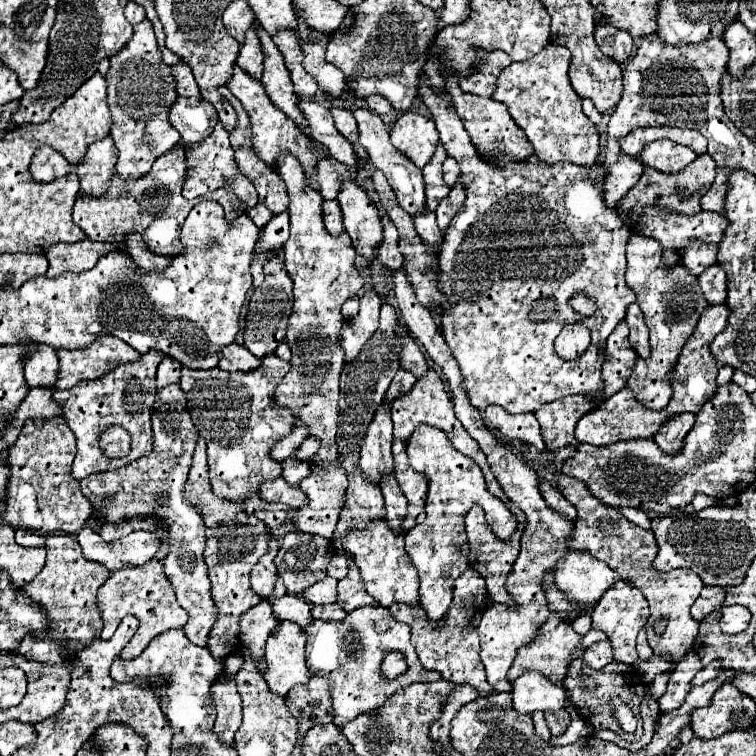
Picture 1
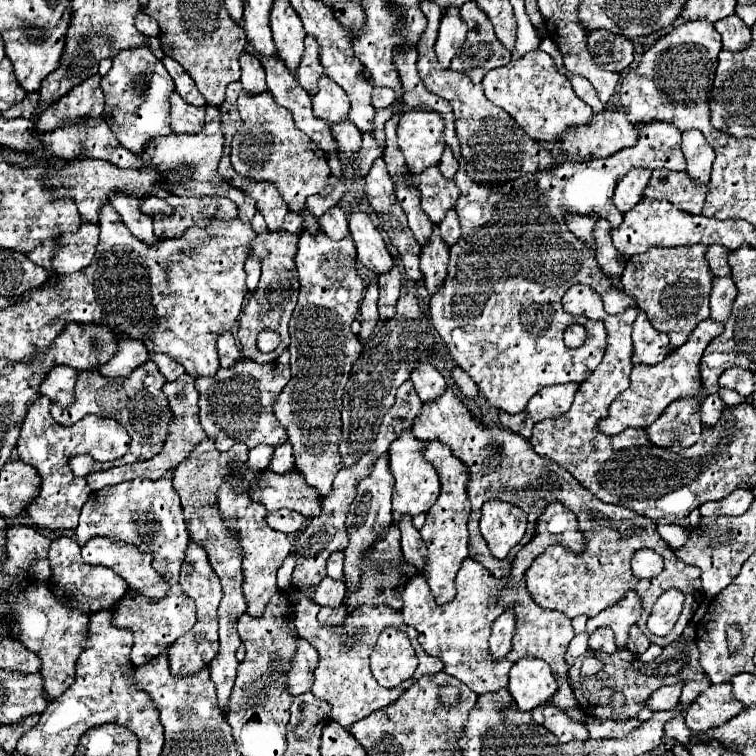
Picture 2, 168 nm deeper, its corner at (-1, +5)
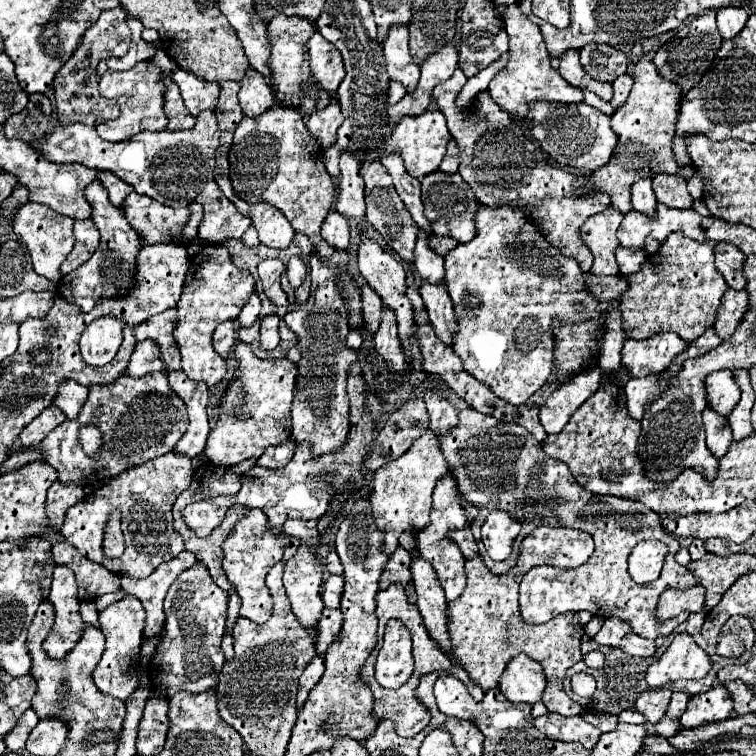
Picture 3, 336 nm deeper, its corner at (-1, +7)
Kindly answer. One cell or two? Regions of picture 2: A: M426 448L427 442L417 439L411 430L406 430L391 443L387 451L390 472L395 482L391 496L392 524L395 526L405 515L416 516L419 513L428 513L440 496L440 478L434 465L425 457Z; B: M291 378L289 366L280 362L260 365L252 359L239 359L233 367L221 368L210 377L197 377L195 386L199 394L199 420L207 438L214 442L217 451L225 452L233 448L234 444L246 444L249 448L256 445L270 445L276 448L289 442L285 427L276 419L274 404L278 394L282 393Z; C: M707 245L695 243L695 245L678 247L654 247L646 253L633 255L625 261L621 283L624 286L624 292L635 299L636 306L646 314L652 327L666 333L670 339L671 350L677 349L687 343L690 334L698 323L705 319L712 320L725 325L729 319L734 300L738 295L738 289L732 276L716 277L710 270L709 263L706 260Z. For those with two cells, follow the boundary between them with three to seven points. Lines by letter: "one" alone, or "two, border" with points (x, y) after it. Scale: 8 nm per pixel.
A: one
B: one
C: two, border (715, 276), (712, 280), (708, 297), (710, 317)

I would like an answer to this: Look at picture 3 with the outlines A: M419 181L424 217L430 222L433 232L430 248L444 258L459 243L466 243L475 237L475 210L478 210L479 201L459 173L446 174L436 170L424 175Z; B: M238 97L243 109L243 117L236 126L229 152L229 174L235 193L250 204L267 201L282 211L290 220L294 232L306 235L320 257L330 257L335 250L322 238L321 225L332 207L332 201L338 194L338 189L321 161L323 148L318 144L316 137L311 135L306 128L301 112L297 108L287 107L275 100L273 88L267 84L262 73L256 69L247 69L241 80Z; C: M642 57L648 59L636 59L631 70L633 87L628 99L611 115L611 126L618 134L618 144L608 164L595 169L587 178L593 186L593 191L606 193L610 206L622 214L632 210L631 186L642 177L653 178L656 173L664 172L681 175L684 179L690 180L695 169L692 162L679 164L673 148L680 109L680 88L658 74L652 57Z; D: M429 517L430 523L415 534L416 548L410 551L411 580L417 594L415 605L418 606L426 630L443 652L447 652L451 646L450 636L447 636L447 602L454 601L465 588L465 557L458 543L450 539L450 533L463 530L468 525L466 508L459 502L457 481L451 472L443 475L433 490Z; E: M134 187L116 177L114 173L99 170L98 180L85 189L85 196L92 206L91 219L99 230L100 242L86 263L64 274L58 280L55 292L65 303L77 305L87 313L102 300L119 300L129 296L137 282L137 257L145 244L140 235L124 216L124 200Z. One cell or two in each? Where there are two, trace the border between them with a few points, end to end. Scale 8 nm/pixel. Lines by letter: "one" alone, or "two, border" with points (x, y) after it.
A: two, border (433, 234), (453, 236), (459, 242)
B: two, border (274, 99), (268, 107), (255, 116), (243, 114)
C: one
D: two, border (415, 549), (432, 565), (447, 601)
E: two, border (99, 179), (105, 188), (109, 200), (120, 210)

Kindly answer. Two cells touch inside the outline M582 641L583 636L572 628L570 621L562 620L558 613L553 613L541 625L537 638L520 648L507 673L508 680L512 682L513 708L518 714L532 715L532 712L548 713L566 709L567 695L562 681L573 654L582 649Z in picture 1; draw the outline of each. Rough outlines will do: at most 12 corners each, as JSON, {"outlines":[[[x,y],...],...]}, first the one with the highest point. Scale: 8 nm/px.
{"outlines":[[[550,614],[537,638],[517,652],[513,683],[537,671],[562,685],[583,636]],[[537,671],[512,683],[520,715],[566,709],[566,691]]]}

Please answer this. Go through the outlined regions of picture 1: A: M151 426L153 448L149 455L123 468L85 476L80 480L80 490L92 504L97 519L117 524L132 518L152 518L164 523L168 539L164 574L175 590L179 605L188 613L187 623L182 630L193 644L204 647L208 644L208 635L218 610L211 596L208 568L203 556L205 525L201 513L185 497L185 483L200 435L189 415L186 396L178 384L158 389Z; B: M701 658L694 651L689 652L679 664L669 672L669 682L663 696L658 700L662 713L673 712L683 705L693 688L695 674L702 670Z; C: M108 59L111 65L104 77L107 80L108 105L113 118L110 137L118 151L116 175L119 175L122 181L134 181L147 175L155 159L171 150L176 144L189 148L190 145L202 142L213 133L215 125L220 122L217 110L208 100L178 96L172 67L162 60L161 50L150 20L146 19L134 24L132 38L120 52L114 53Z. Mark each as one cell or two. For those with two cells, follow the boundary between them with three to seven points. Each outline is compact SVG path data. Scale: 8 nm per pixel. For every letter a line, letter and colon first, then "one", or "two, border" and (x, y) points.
A: one
B: one
C: two, border (178, 96), (171, 104), (167, 116), (172, 127), (179, 135), (180, 143)

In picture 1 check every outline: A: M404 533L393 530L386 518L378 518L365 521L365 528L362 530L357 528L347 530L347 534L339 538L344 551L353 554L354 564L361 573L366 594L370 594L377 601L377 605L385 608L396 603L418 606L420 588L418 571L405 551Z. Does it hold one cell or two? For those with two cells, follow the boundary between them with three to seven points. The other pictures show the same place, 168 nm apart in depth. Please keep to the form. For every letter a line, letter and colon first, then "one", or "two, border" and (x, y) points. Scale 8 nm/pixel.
A: one

